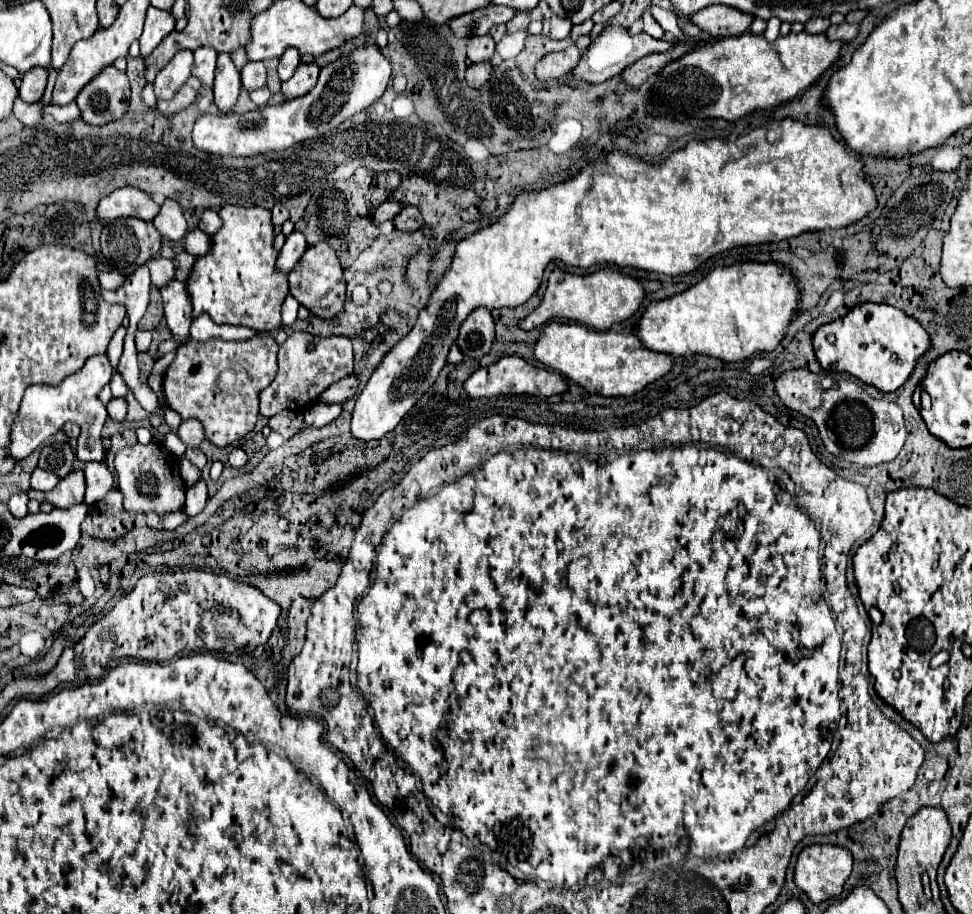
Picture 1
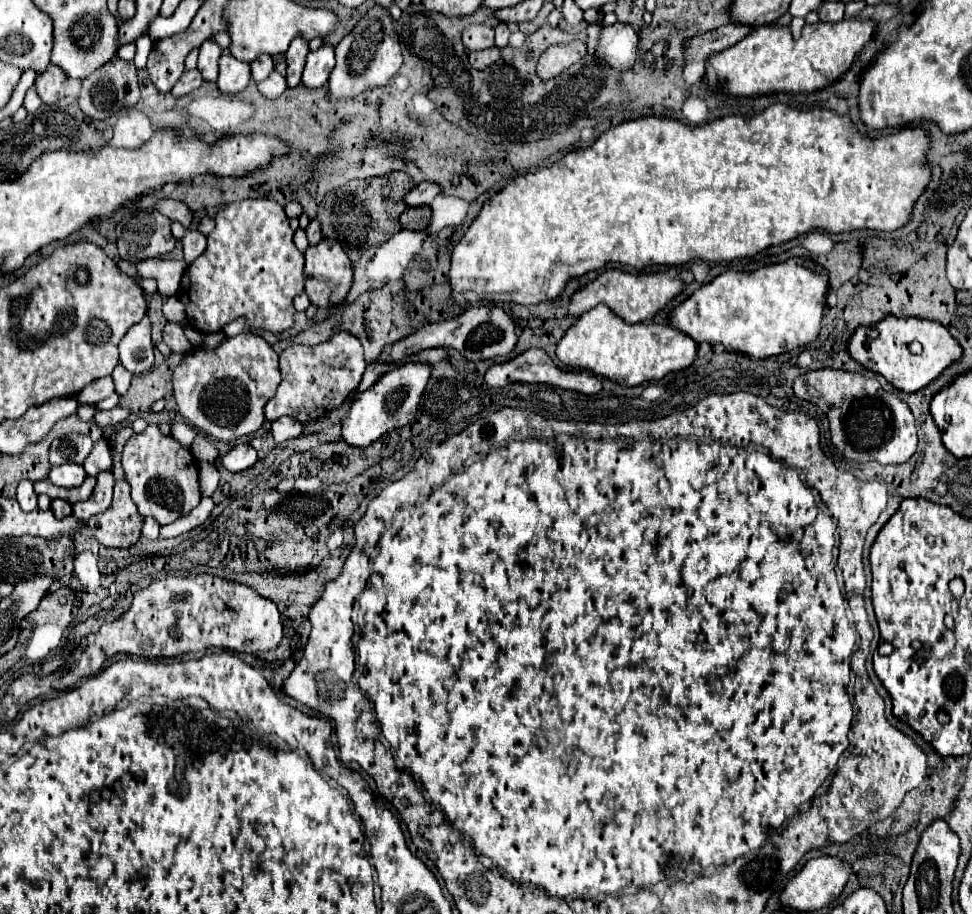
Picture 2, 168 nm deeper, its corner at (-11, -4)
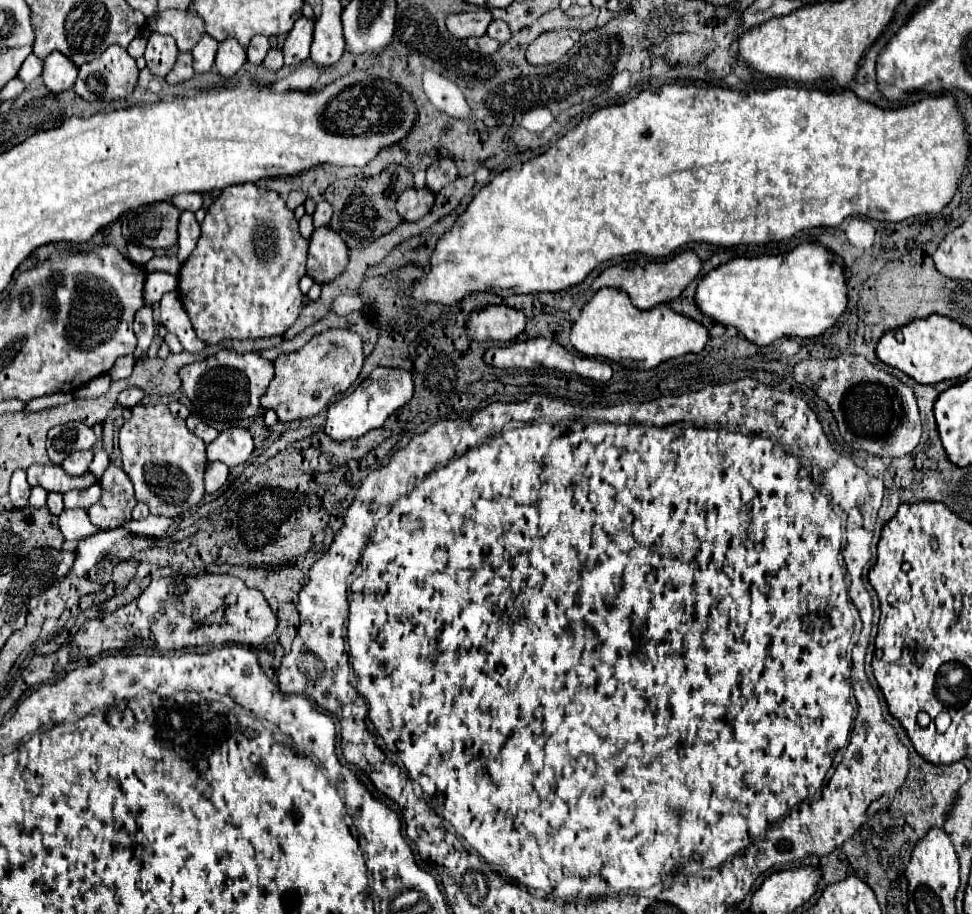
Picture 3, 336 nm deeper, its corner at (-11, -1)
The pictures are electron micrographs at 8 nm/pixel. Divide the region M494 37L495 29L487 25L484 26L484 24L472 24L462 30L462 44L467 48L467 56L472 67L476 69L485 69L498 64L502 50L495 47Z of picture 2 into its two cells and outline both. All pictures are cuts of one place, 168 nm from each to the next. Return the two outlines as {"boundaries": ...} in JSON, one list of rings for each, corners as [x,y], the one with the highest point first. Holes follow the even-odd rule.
{"boundaries":[[[[472,24],[462,30],[461,40],[467,51],[484,50],[495,47],[495,29],[484,24]]],[[[492,47],[484,50],[467,51],[467,56],[472,67],[476,69],[485,69],[498,64],[501,57],[501,51],[501,49]]]]}

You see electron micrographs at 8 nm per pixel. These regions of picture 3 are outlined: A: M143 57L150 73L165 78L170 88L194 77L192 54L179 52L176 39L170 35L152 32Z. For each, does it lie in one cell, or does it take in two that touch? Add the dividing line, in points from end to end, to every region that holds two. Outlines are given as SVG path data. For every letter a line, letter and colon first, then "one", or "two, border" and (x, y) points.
A: two, border (179, 52), (176, 63), (166, 77)

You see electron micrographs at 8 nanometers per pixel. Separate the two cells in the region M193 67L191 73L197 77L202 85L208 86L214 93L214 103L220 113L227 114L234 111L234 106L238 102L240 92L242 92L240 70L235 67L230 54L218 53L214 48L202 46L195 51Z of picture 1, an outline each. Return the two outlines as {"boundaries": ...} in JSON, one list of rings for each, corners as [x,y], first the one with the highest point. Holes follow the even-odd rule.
{"boundaries":[[[[202,46],[195,51],[193,67],[191,68],[191,73],[193,76],[197,77],[202,85],[208,86],[211,89],[215,85],[215,72],[218,52],[214,48],[208,46]]],[[[218,53],[212,91],[218,112],[227,114],[234,111],[242,85],[240,70],[235,67],[230,54]]]]}

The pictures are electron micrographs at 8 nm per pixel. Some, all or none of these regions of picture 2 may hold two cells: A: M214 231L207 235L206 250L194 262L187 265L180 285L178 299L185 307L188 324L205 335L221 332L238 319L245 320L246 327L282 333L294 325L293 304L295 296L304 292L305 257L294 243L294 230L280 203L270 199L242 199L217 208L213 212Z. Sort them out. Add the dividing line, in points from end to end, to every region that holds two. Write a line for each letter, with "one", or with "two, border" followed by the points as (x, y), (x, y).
A: one

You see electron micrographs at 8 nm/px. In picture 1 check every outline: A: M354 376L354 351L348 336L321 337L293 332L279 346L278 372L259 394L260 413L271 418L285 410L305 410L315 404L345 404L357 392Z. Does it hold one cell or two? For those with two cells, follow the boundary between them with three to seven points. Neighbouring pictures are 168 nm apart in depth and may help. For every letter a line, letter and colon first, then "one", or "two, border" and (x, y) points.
A: two, border (353, 374), (346, 375), (327, 387), (310, 404)

